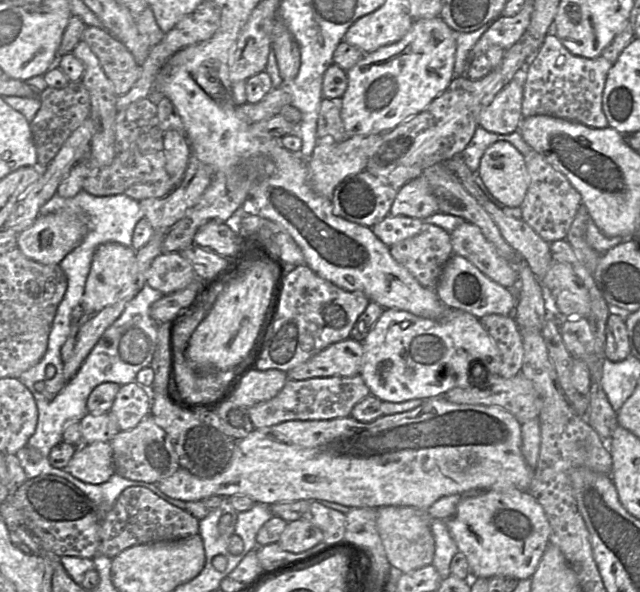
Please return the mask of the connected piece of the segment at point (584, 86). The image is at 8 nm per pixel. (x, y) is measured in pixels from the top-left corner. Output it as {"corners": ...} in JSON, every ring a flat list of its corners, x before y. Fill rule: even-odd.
{"corners":[[549,32,539,50,524,68,523,117,549,115,582,123,592,128,608,127,602,108,603,90,612,63,602,56,587,59,571,54,553,32]]}

